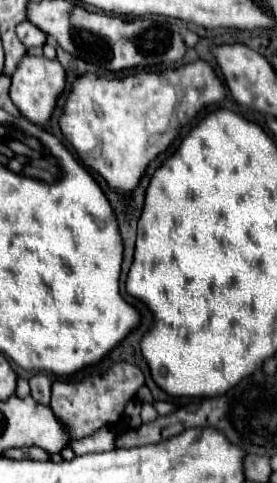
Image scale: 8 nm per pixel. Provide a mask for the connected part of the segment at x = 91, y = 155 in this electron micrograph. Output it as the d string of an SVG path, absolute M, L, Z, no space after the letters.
M191 62L175 70L165 70L159 74L147 76L97 76L97 74L79 74L71 86L67 102L63 106L63 114L59 116L59 130L67 138L67 143L72 146L75 154L91 166L121 198L129 200L137 190L141 178L147 172L147 166L163 154L171 142L177 138L181 128L189 124L203 108L211 104L219 104L225 100L225 88L221 80L215 76L213 68L203 62Z

